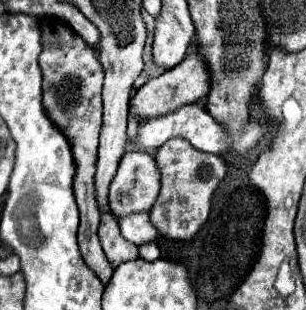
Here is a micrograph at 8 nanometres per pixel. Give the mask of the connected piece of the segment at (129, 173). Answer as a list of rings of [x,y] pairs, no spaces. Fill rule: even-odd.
[[[129,151],[119,163],[119,171],[111,181],[109,207],[117,217],[149,211],[159,195],[159,169],[153,155],[145,151]]]

